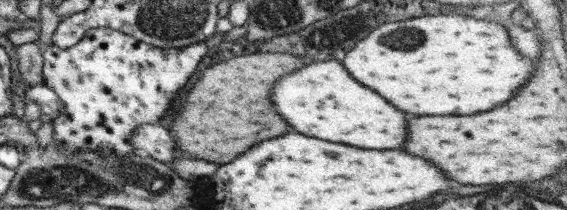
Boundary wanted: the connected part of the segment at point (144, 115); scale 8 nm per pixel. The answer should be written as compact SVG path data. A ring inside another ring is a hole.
M100 28L85 32L84 38L70 48L43 50L44 83L64 103L63 113L52 120L54 144L67 152L89 150L106 156L113 154L118 158L138 154L130 142L134 133L132 129L140 127L141 124L158 123L172 110L172 102L186 88L188 80L198 75L198 64L204 66L206 63L204 56L209 50L207 41L182 48L160 48L139 42L122 32Z

